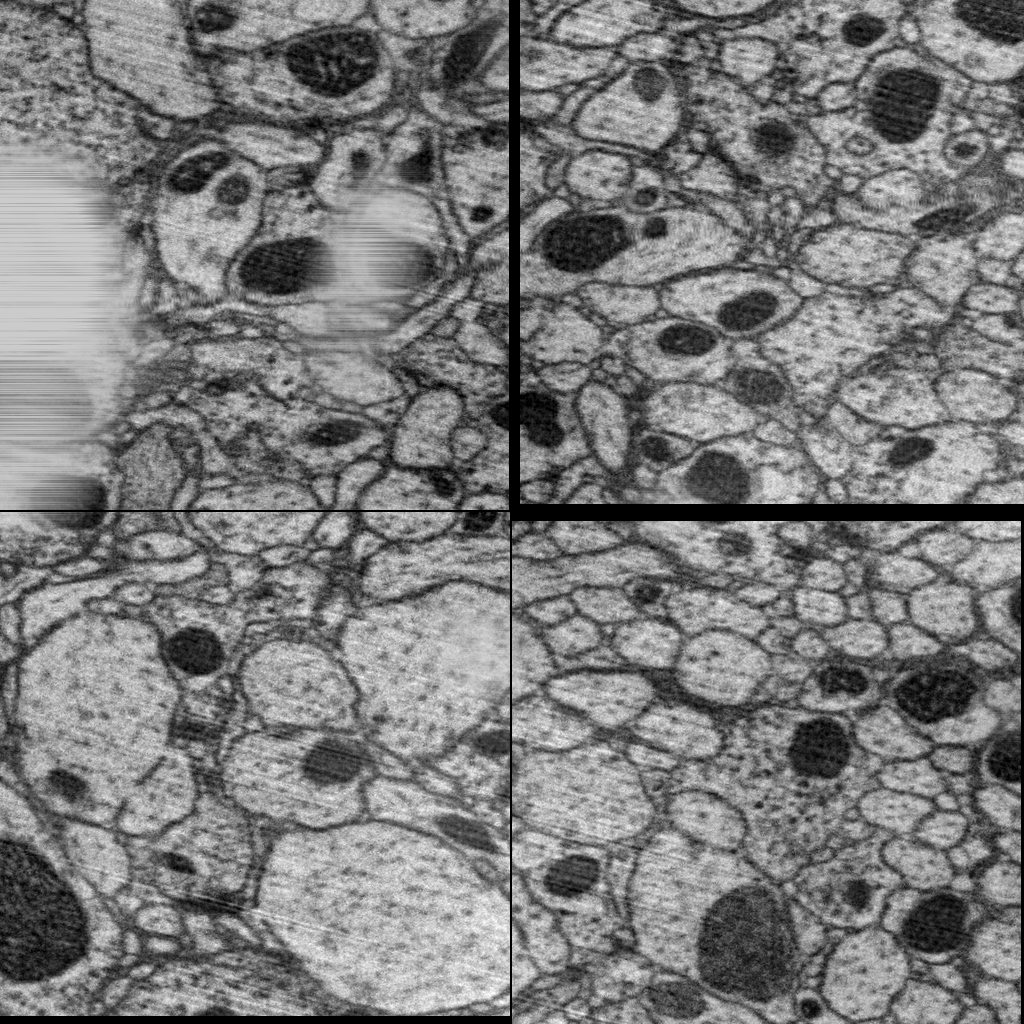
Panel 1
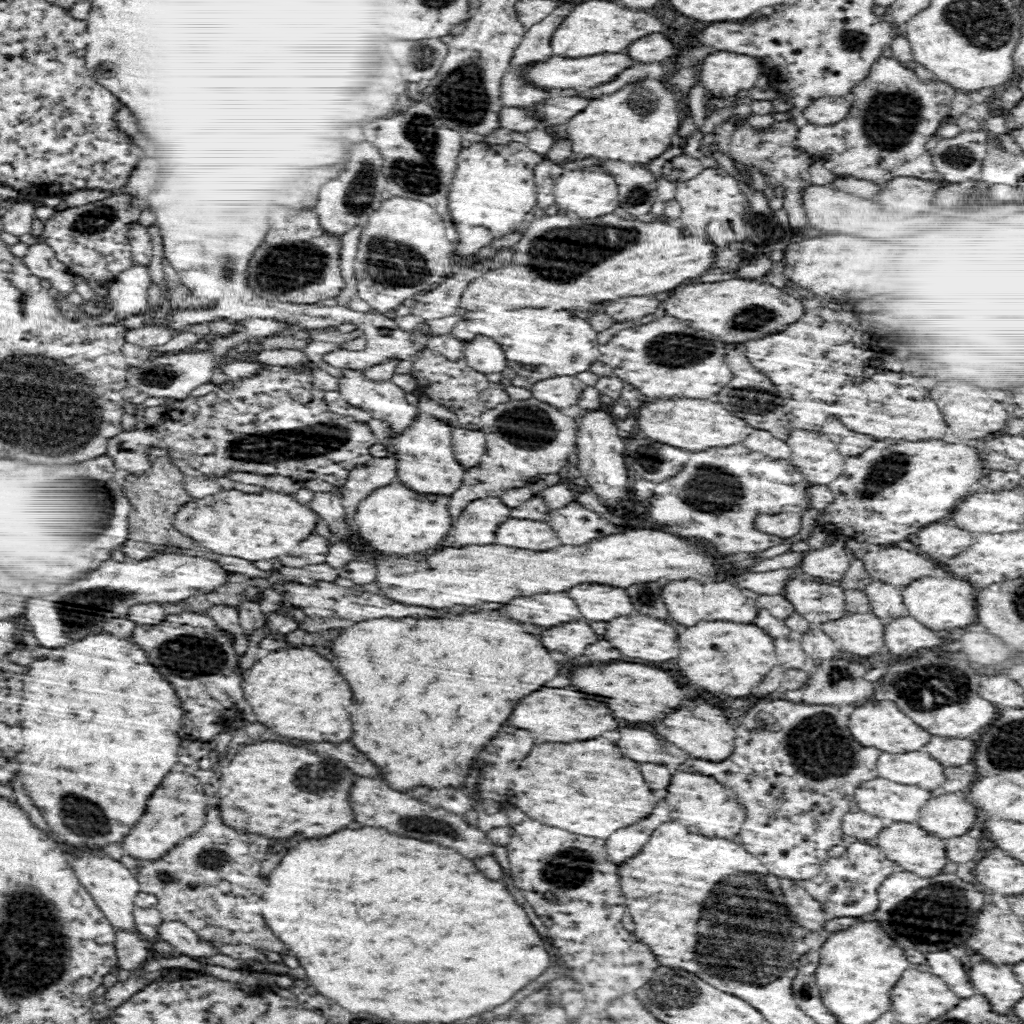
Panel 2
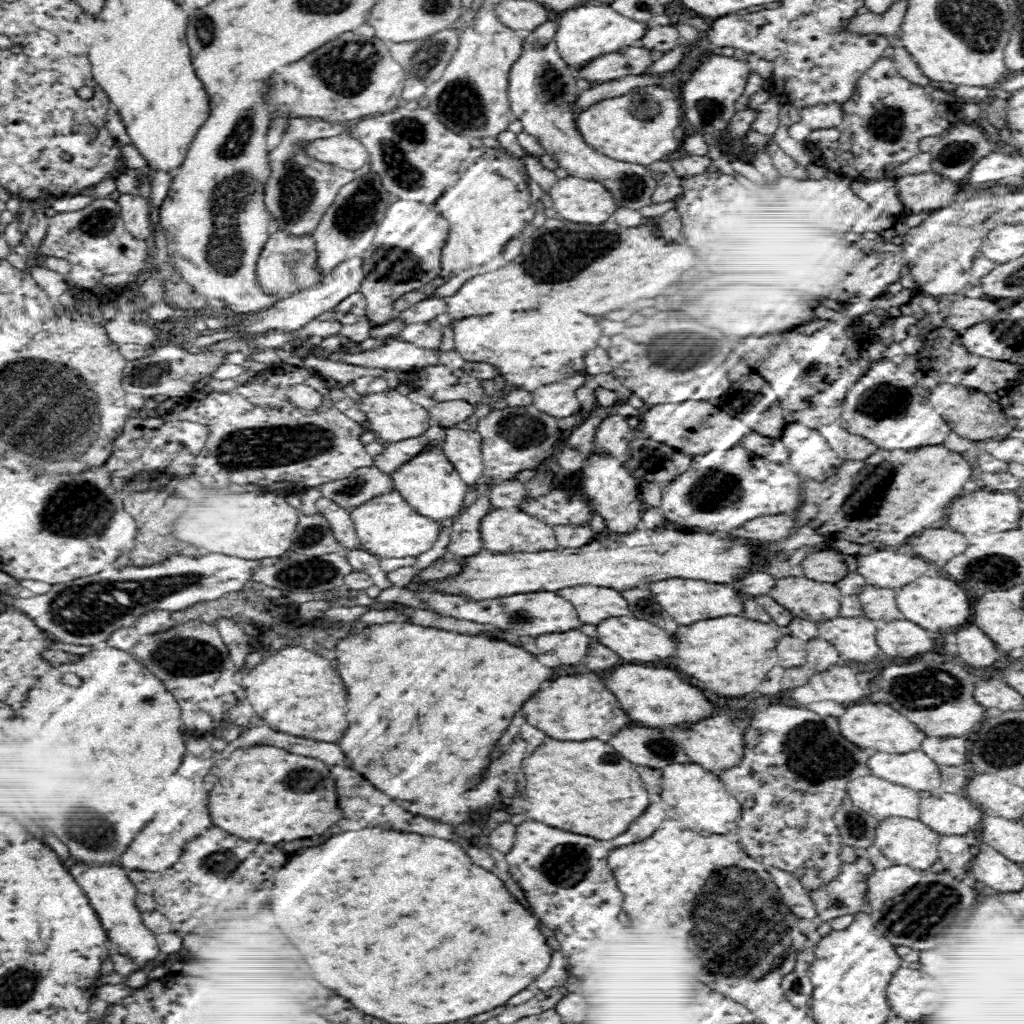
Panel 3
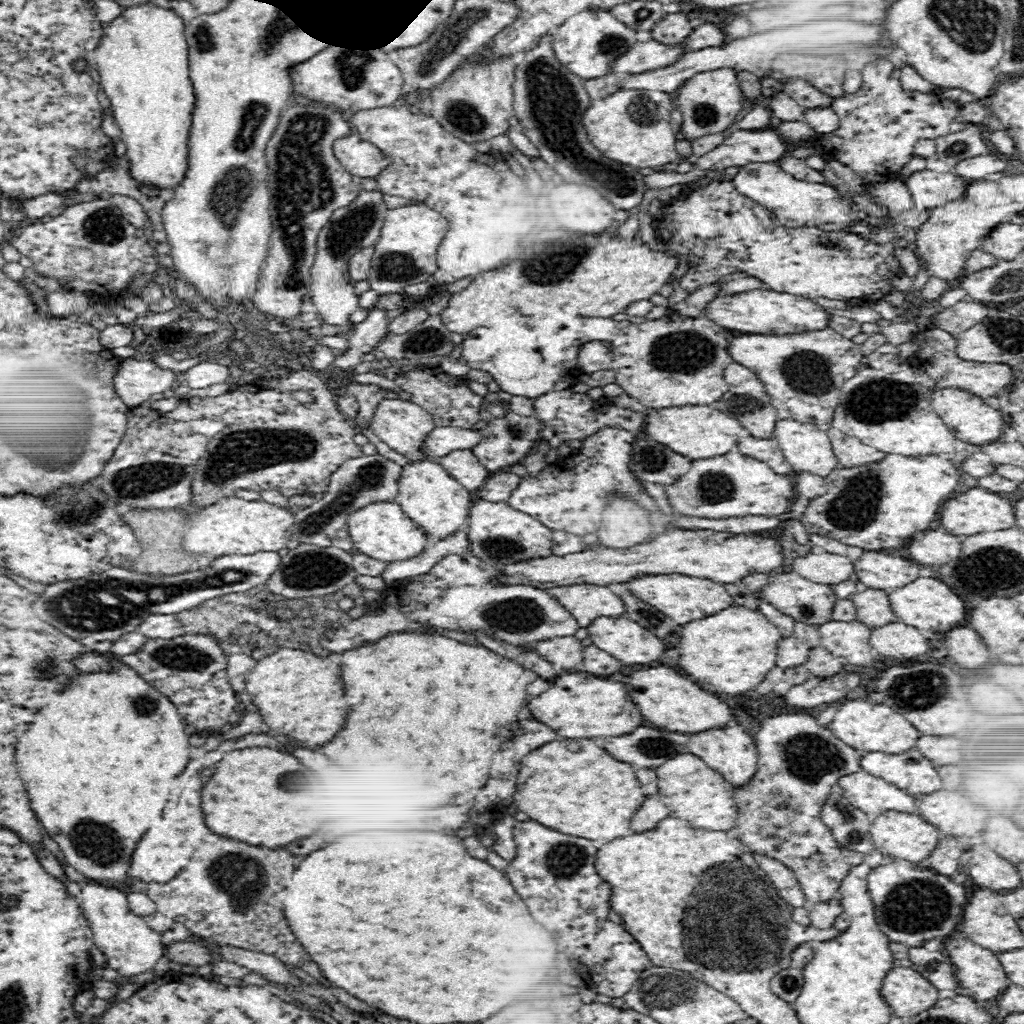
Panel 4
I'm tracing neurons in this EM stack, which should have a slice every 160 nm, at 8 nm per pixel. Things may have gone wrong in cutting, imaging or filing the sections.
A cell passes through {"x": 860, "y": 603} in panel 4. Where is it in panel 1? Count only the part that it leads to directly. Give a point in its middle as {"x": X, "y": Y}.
{"x": 889, "y": 607}

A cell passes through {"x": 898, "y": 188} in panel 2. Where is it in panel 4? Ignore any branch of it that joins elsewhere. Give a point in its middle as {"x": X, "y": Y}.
{"x": 929, "y": 190}

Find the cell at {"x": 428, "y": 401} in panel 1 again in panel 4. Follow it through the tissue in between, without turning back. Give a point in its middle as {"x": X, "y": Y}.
{"x": 434, "y": 499}

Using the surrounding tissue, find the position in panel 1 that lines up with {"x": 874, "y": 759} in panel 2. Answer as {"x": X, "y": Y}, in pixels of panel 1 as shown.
{"x": 871, "y": 767}

